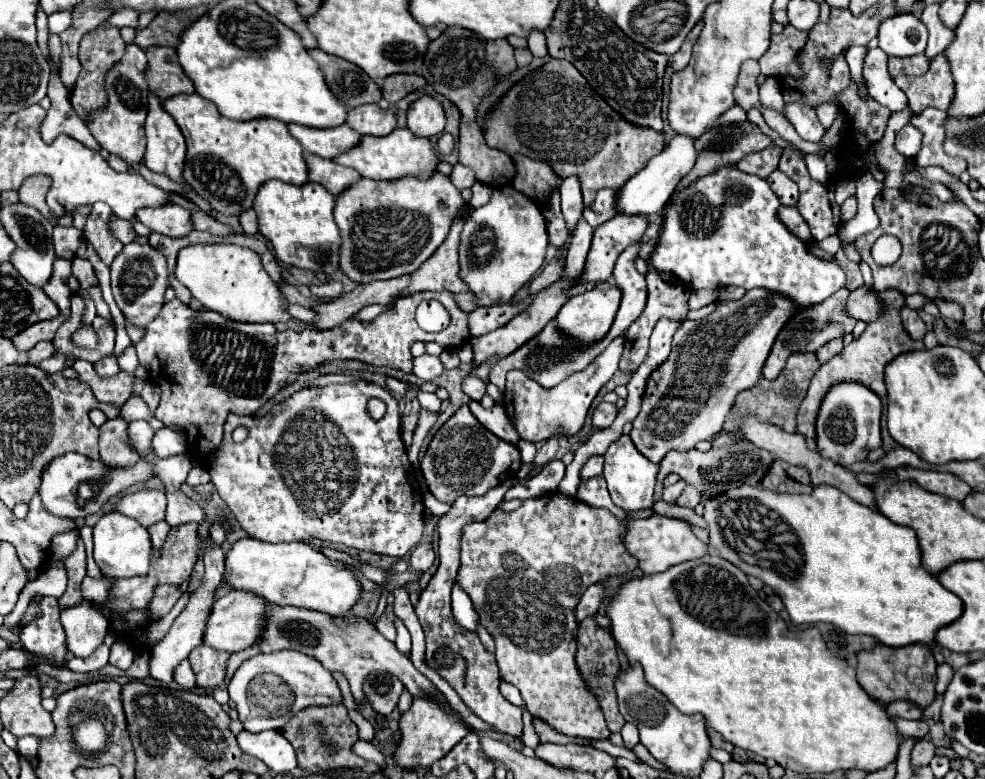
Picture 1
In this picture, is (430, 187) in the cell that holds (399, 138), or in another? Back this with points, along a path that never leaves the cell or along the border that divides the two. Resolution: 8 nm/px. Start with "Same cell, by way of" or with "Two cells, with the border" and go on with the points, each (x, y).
Two cells, with the border (360, 177), (391, 181), (411, 175), (425, 179), (436, 170)

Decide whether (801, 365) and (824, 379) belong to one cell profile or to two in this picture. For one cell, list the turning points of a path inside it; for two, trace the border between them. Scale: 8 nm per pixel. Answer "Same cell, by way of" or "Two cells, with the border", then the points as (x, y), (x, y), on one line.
Two cells, with the border (797, 432), (799, 408), (807, 395), (811, 380), (817, 373), (817, 370), (819, 370), (820, 365)

